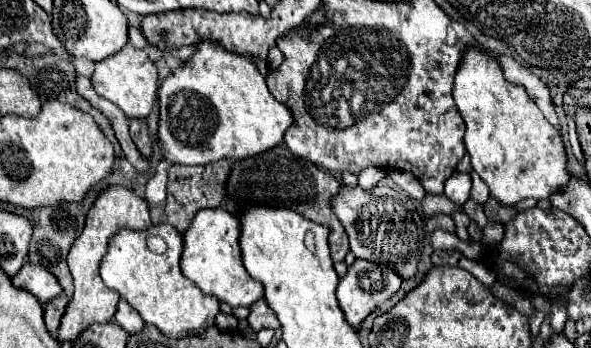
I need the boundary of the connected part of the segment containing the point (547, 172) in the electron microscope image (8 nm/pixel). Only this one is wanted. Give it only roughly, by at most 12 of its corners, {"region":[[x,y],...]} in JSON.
{"region":[[463,50],[471,166],[513,206],[567,184],[561,134],[495,56]]}

